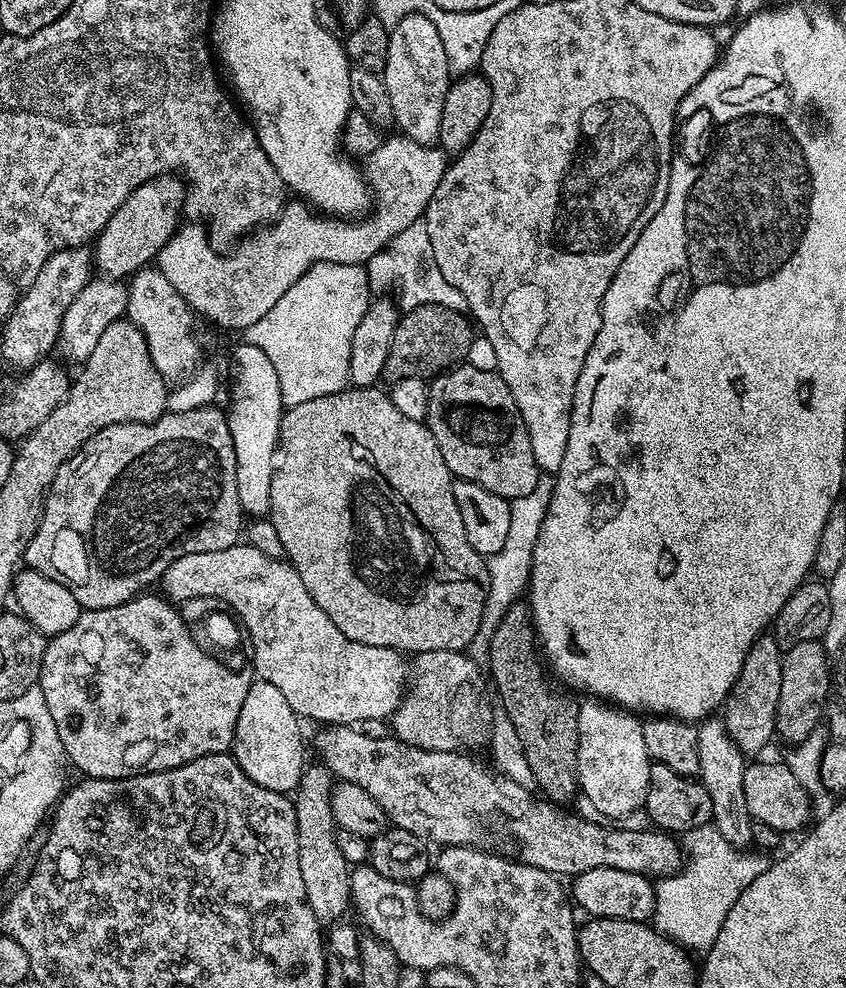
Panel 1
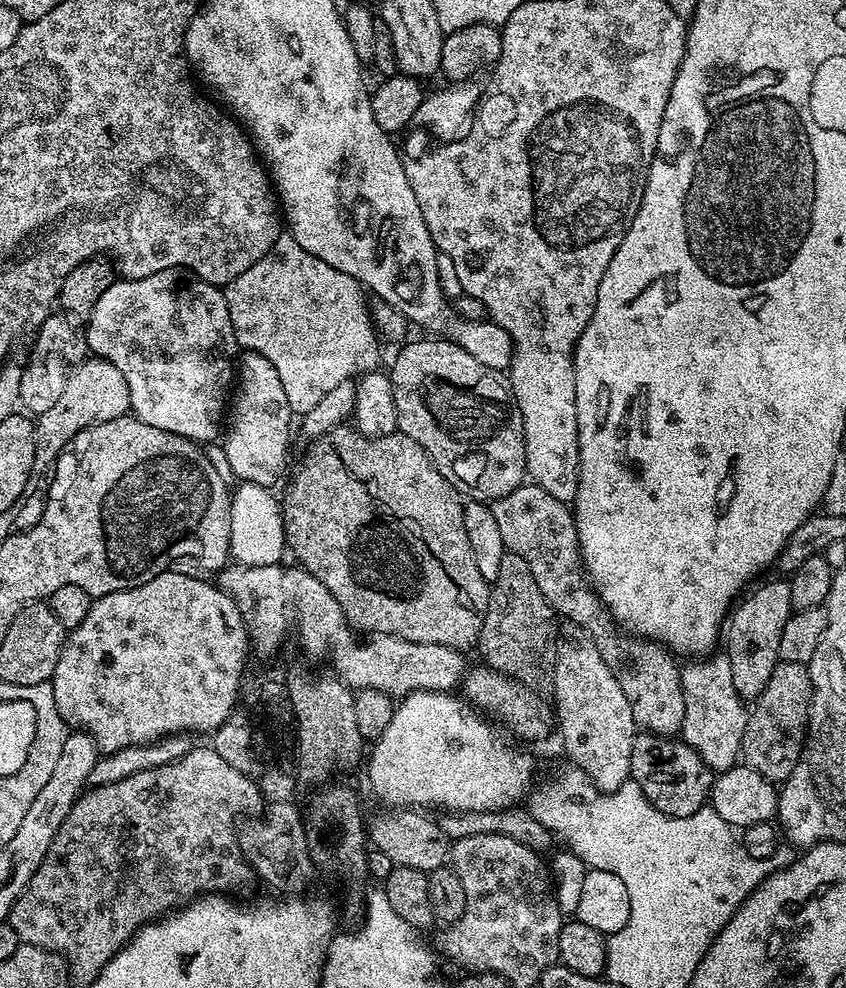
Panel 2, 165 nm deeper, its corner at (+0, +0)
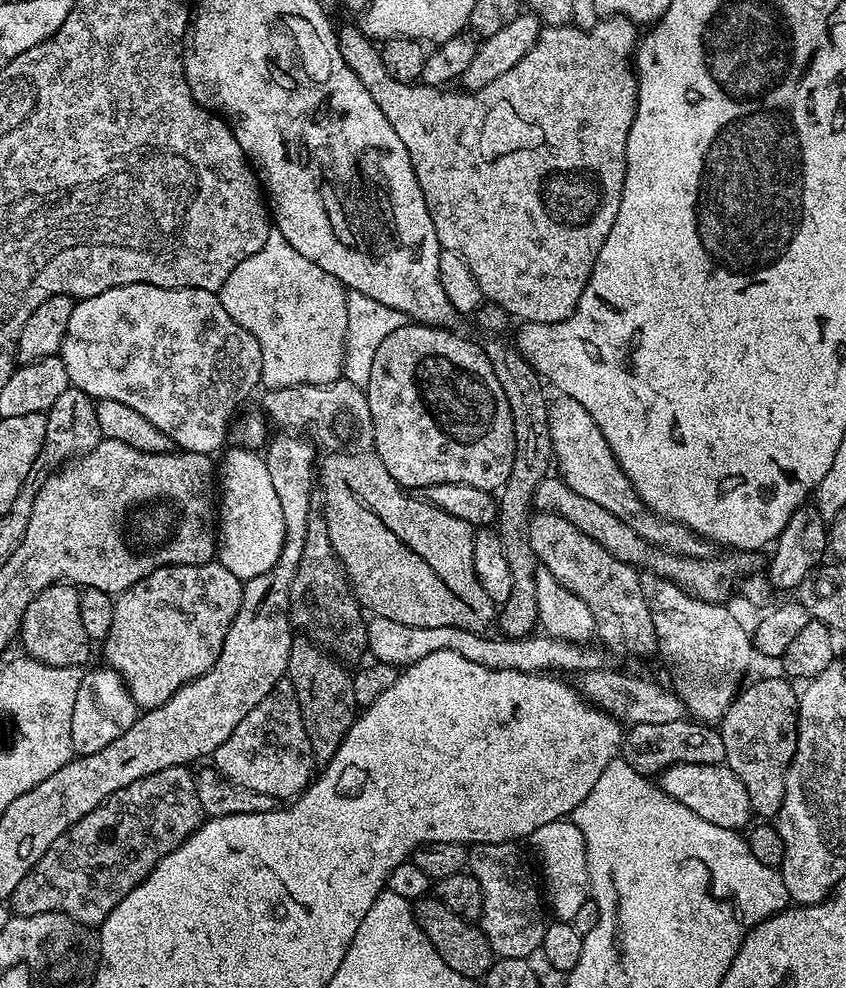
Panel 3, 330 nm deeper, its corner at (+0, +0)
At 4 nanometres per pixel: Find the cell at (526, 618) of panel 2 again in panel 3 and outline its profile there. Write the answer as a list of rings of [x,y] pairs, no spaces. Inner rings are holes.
[[[484,304],[479,305],[474,312],[474,318],[476,318],[477,326],[485,333],[484,340],[481,339],[480,345],[489,358],[491,365],[494,366],[494,376],[498,378],[498,384],[502,388],[502,392],[506,394],[506,400],[511,410],[511,421],[514,424],[514,467],[510,469],[510,478],[506,478],[504,487],[499,489],[498,515],[494,521],[495,527],[500,534],[502,550],[506,550],[506,562],[510,562],[510,578],[514,581],[514,586],[510,589],[510,598],[506,598],[506,602],[499,605],[498,628],[500,624],[499,631],[505,636],[531,636],[538,628],[538,602],[536,601],[536,570],[538,561],[534,553],[532,553],[532,547],[528,541],[530,538],[528,521],[534,515],[532,507],[534,490],[538,488],[538,482],[542,482],[542,478],[549,475],[550,469],[554,464],[549,434],[549,401],[548,397],[546,398],[544,394],[546,388],[540,376],[526,362],[524,356],[517,350],[515,343],[509,337],[508,339],[506,338],[504,334],[506,326],[500,322],[500,319],[502,319],[500,308],[496,304],[491,304],[489,307]]]

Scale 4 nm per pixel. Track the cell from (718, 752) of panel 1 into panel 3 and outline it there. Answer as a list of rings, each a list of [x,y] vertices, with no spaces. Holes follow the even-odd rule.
[[[652,572],[641,573],[640,585],[654,623],[657,651],[672,666],[672,686],[687,715],[703,724],[719,723],[736,697],[736,682],[730,677],[746,671],[754,657],[749,629],[727,605],[696,599]]]

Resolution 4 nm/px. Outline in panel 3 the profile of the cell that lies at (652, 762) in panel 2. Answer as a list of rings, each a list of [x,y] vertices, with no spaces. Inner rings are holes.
[[[691,718],[655,726],[634,724],[623,733],[622,758],[630,766],[634,766],[634,770],[638,770],[643,776],[652,778],[675,764],[724,764],[726,745],[722,742],[722,734],[719,727],[703,724]]]

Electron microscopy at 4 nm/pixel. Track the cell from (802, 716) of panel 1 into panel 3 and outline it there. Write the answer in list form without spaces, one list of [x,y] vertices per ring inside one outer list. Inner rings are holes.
[[[780,674],[754,681],[744,693],[741,691],[735,697],[718,723],[722,742],[726,745],[724,764],[736,775],[738,782],[746,786],[746,794],[750,794],[752,811],[760,818],[775,818],[780,815],[782,798],[786,794],[786,774],[796,753],[796,731],[800,725],[800,697],[797,689],[792,689],[792,684],[791,679]]]

